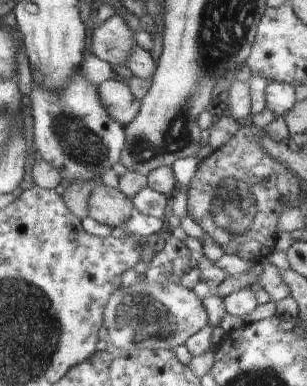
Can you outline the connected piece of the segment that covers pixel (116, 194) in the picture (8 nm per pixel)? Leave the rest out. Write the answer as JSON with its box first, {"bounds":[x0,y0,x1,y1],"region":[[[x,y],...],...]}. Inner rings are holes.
{"bounds":[89,182,131,228],"region":[[[98,182],[97,189],[93,189],[89,207],[90,218],[114,228],[128,221],[131,201],[118,188],[110,188]]]}

